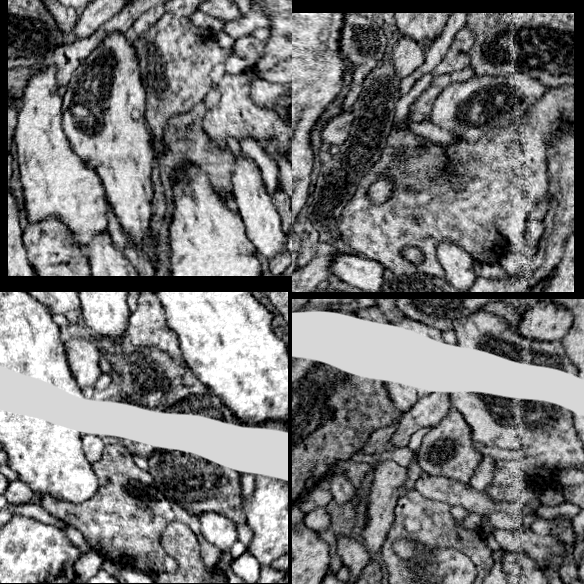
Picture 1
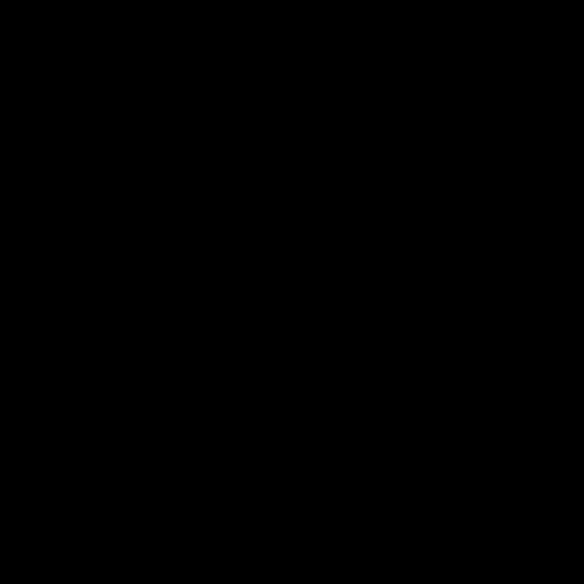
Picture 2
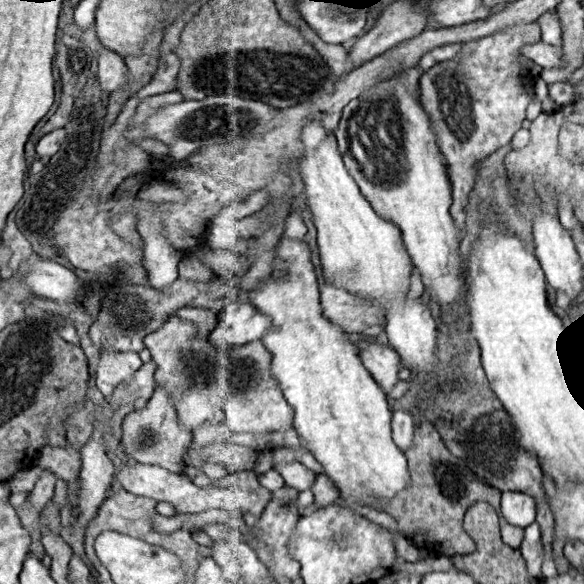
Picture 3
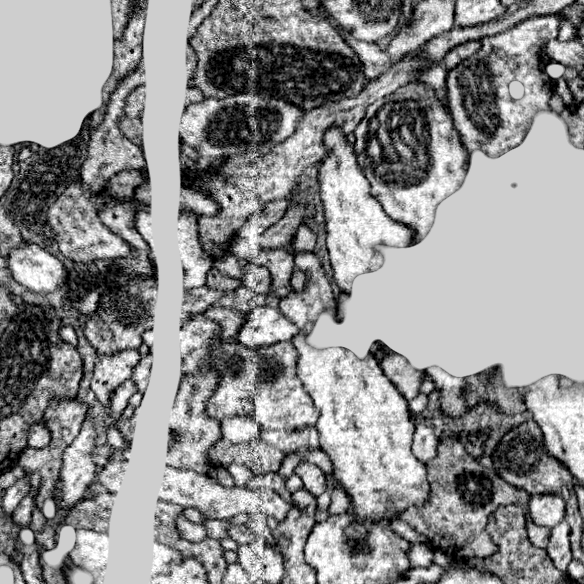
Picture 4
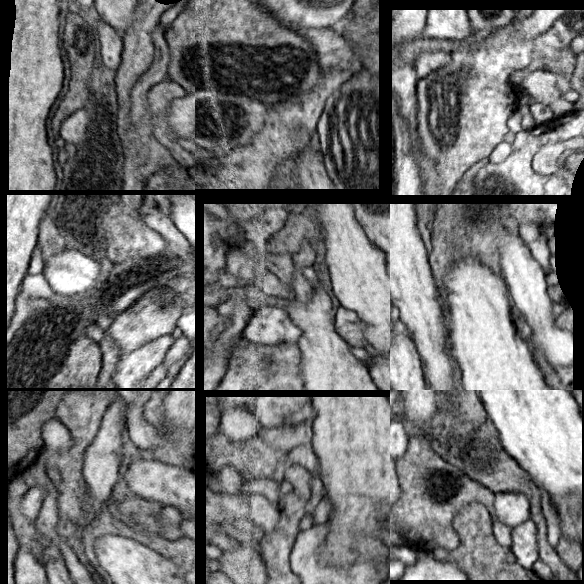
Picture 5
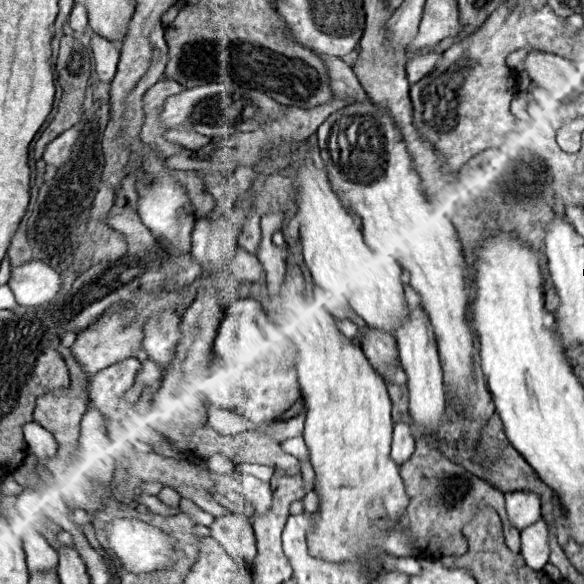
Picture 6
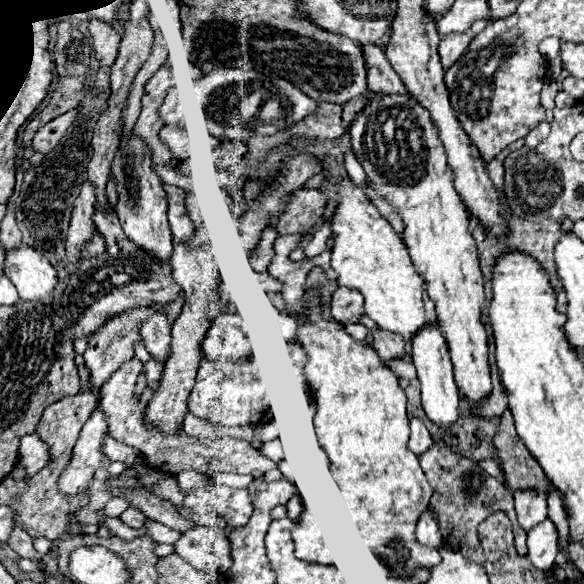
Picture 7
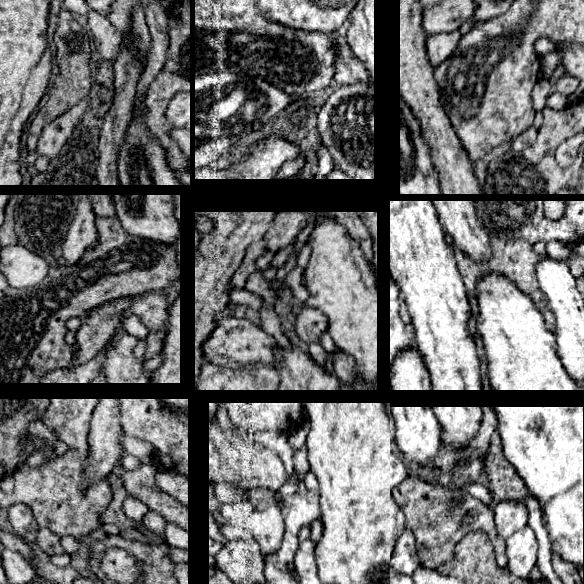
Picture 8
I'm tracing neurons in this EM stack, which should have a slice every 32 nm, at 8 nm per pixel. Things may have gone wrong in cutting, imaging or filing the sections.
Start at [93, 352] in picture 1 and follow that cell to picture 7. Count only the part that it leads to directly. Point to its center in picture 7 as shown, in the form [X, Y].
[389, 347]

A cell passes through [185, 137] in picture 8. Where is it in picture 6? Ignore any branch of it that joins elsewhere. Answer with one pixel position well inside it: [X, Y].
[190, 140]

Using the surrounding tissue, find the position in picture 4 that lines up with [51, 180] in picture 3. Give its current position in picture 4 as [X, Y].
[41, 165]

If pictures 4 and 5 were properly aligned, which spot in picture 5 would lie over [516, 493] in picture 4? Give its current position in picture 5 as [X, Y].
[479, 491]

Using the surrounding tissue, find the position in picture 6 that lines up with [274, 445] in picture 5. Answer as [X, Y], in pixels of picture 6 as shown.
[265, 439]

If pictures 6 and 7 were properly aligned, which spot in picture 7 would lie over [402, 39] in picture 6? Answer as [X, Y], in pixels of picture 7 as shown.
[434, 21]

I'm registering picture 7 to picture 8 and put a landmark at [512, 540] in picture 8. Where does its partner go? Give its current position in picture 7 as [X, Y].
[532, 531]

